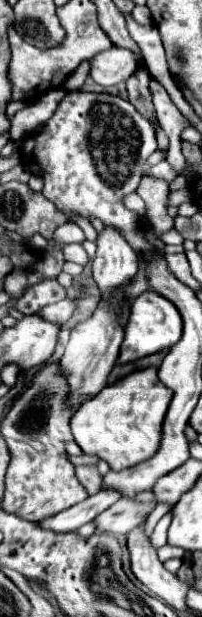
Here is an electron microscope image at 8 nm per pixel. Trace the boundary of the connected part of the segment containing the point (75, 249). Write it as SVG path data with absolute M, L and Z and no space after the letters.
M69 244L69 246L65 248L65 260L67 260L67 262L77 262L77 264L81 264L81 266L85 266L85 264L89 262L87 252L83 250L81 244Z

